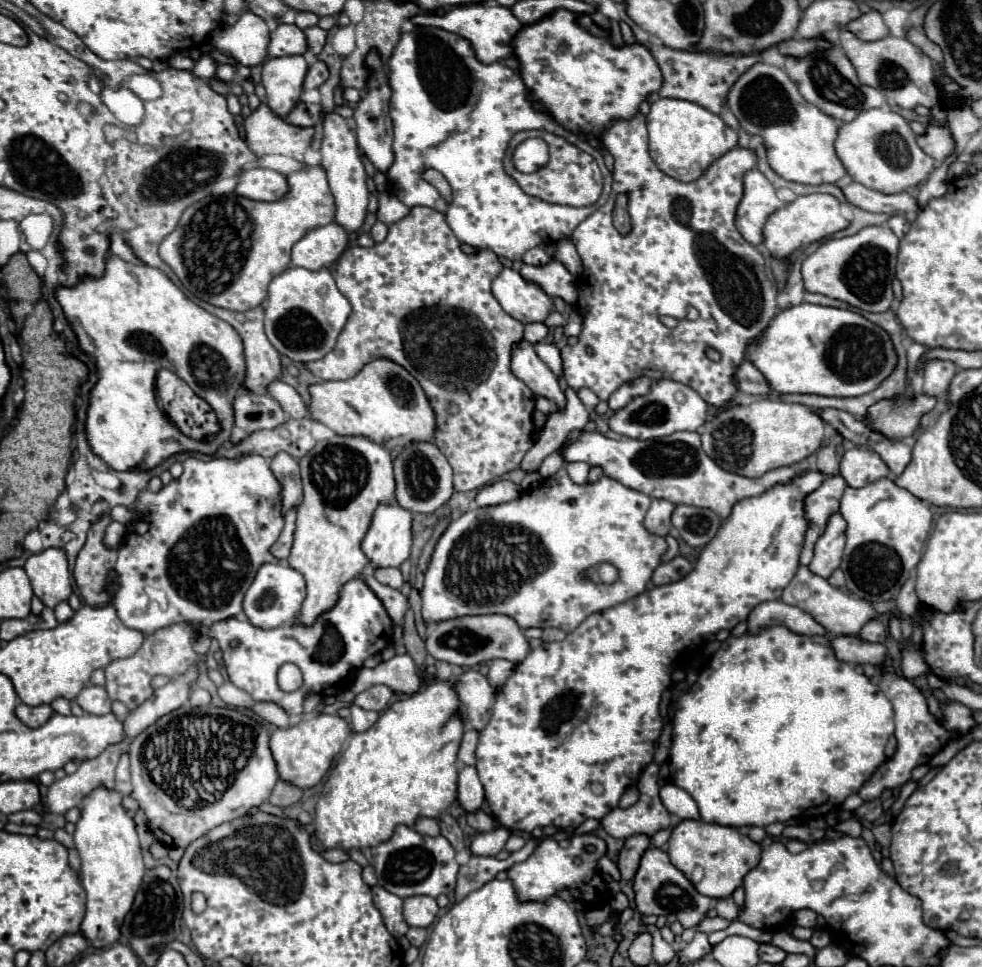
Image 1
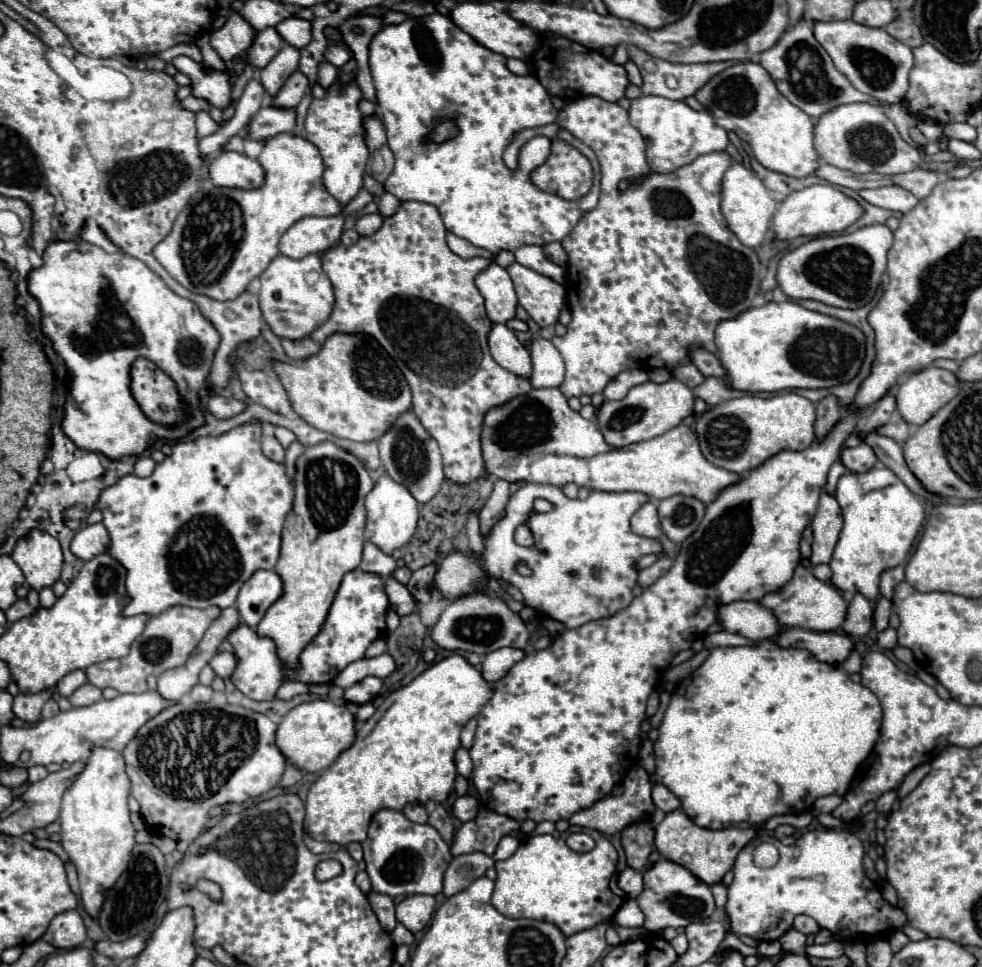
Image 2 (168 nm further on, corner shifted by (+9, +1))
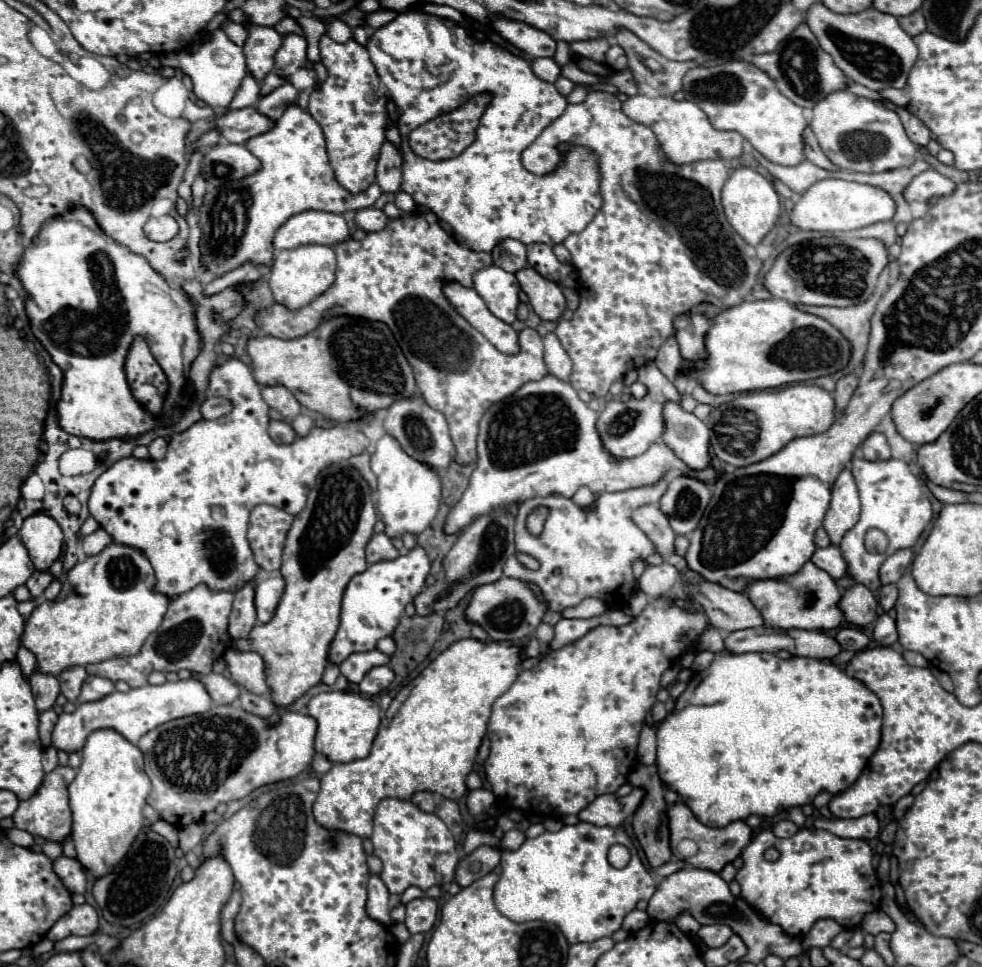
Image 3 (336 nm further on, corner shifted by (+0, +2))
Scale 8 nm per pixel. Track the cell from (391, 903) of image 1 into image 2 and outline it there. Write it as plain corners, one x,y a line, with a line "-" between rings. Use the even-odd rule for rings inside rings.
370,891
368,901
370,901
370,907
376,913
380,925
384,927
384,931
388,931
388,933
394,931
394,927
396,927
396,903
394,903
394,899
390,895

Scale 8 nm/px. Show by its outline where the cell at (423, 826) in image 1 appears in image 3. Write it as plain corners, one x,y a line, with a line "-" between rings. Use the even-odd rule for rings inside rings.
429,790
415,792
413,798
411,798
411,802
413,802
415,806
419,806
421,810
425,810
425,812
433,812
433,810
435,810
435,800
433,800
433,794
431,794

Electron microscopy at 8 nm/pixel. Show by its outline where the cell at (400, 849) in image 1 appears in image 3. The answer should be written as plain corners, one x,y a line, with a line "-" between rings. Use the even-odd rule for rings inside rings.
383,798
379,802
371,842
375,846
373,854
383,862
381,880
391,894
401,894
409,886
417,886
425,892
435,884
449,884
455,876
457,852
449,828
437,814
423,812
409,800

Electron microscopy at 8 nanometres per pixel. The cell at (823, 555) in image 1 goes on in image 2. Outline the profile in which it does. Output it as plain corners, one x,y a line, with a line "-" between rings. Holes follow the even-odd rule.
828,493
820,495
820,505
812,521
814,541
812,541
812,555
810,555
810,567
816,567
820,563
830,563
832,551
838,543
838,535
842,531
842,515
836,499

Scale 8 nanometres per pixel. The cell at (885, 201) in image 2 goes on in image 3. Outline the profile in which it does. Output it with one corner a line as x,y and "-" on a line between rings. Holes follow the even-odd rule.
925,170
919,176
915,176
913,182
905,188
905,198
909,202
927,202
931,196
949,196
955,192
955,188
957,184
947,176
939,174
937,170

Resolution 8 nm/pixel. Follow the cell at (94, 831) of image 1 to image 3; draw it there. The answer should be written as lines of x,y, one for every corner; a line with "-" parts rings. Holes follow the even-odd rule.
101,728
89,734
81,748
81,766
75,780
69,784
71,812
73,812
73,844
77,860
93,874
101,876
129,850
129,842
143,826
143,806
151,792
151,780
143,772
143,752
123,738
117,730

